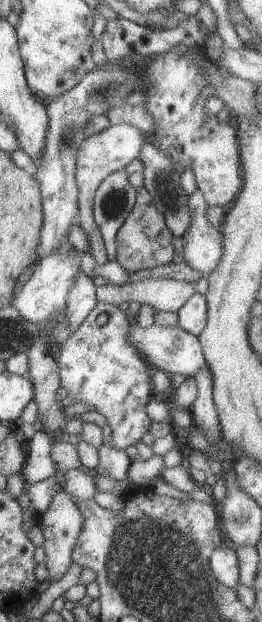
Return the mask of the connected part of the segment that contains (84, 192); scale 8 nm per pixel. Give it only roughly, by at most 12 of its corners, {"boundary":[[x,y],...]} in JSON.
{"boundary":[[127,123],[87,137],[76,154],[77,225],[97,267],[108,261],[94,217],[105,177],[139,159],[144,132]]}

